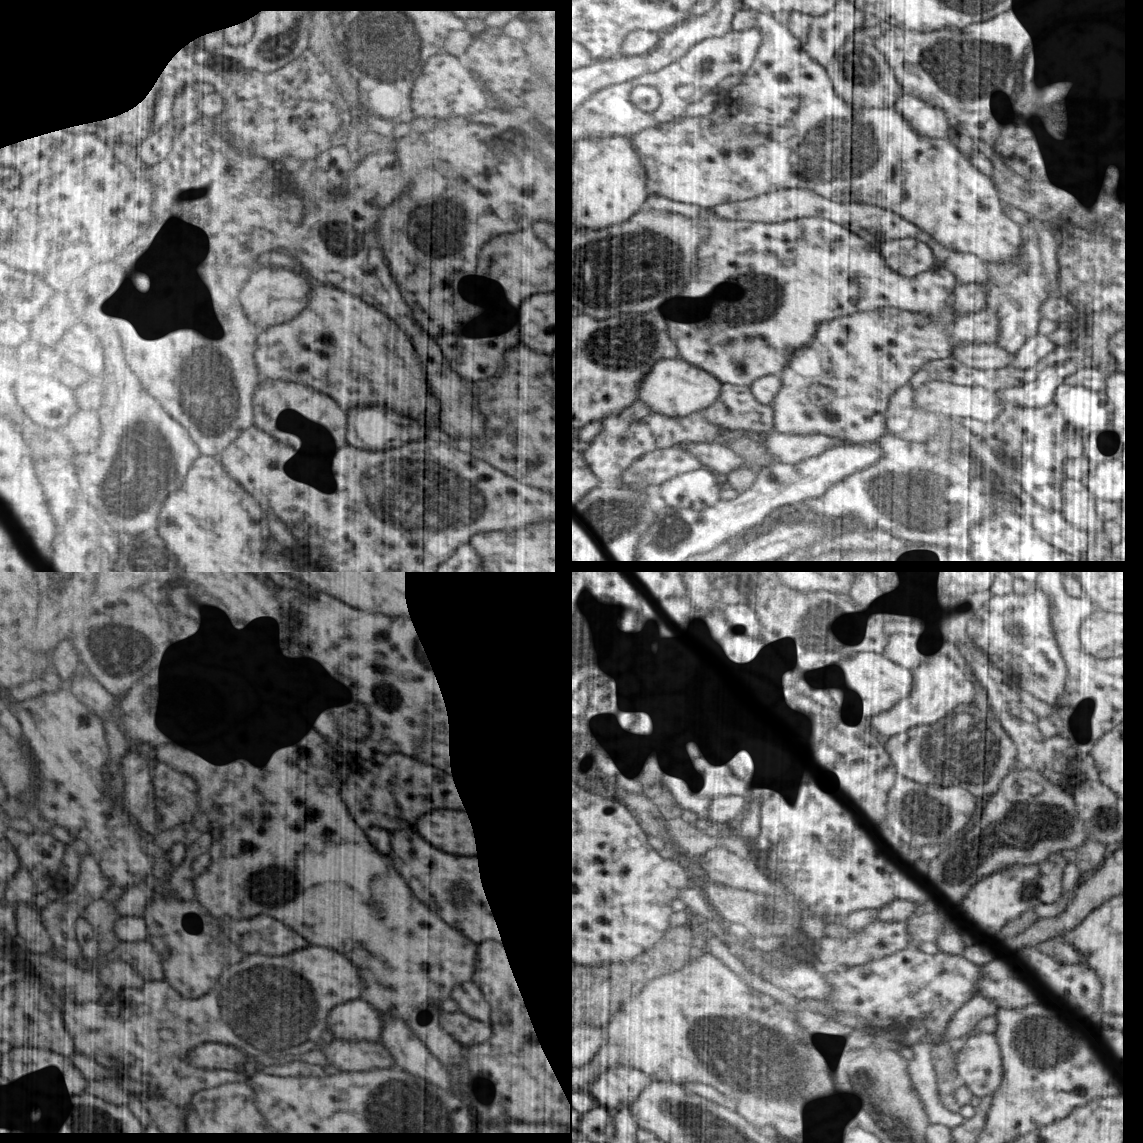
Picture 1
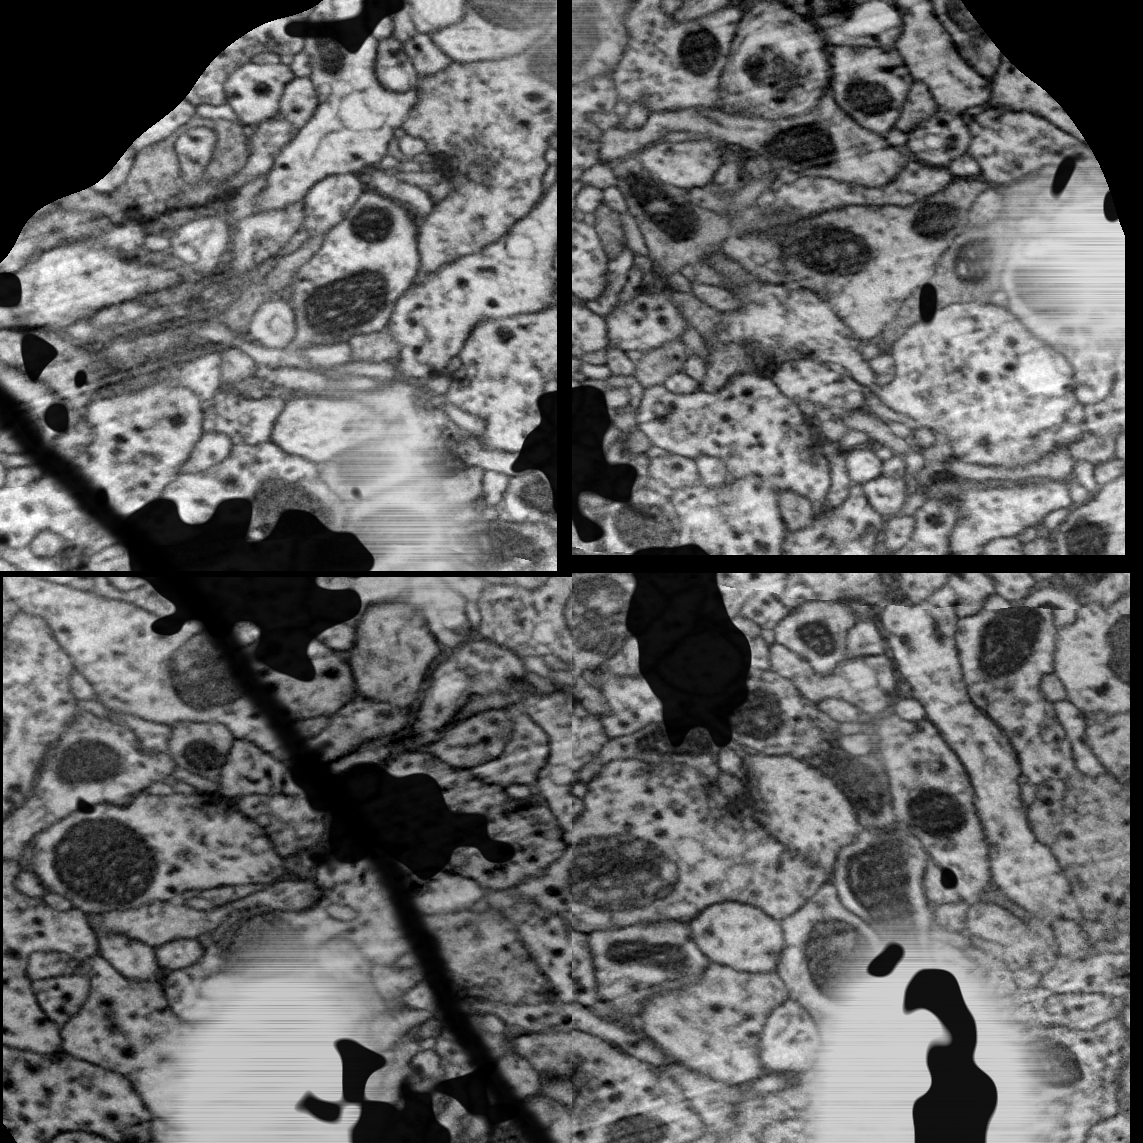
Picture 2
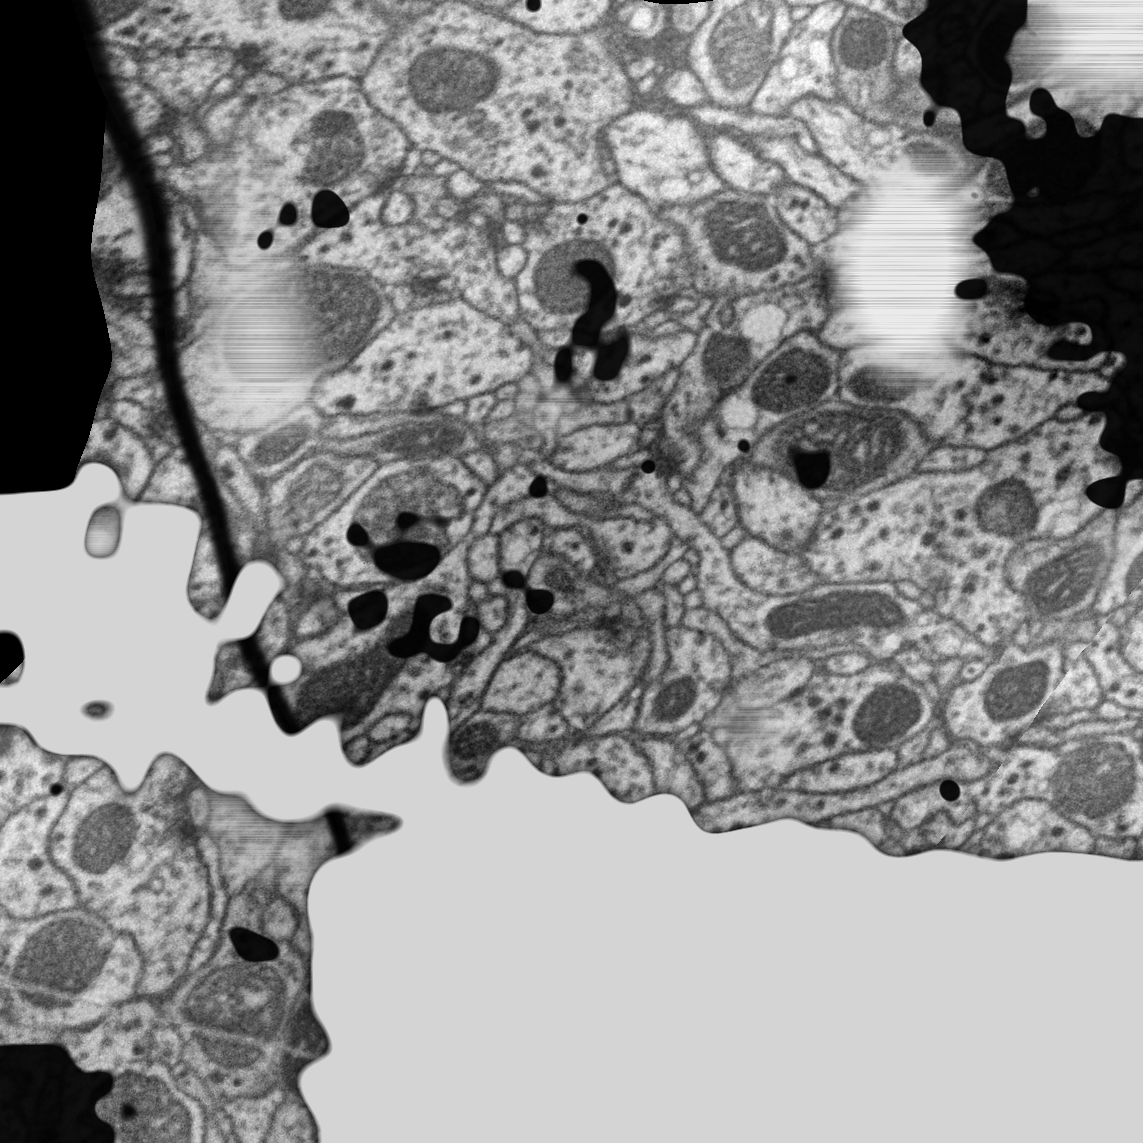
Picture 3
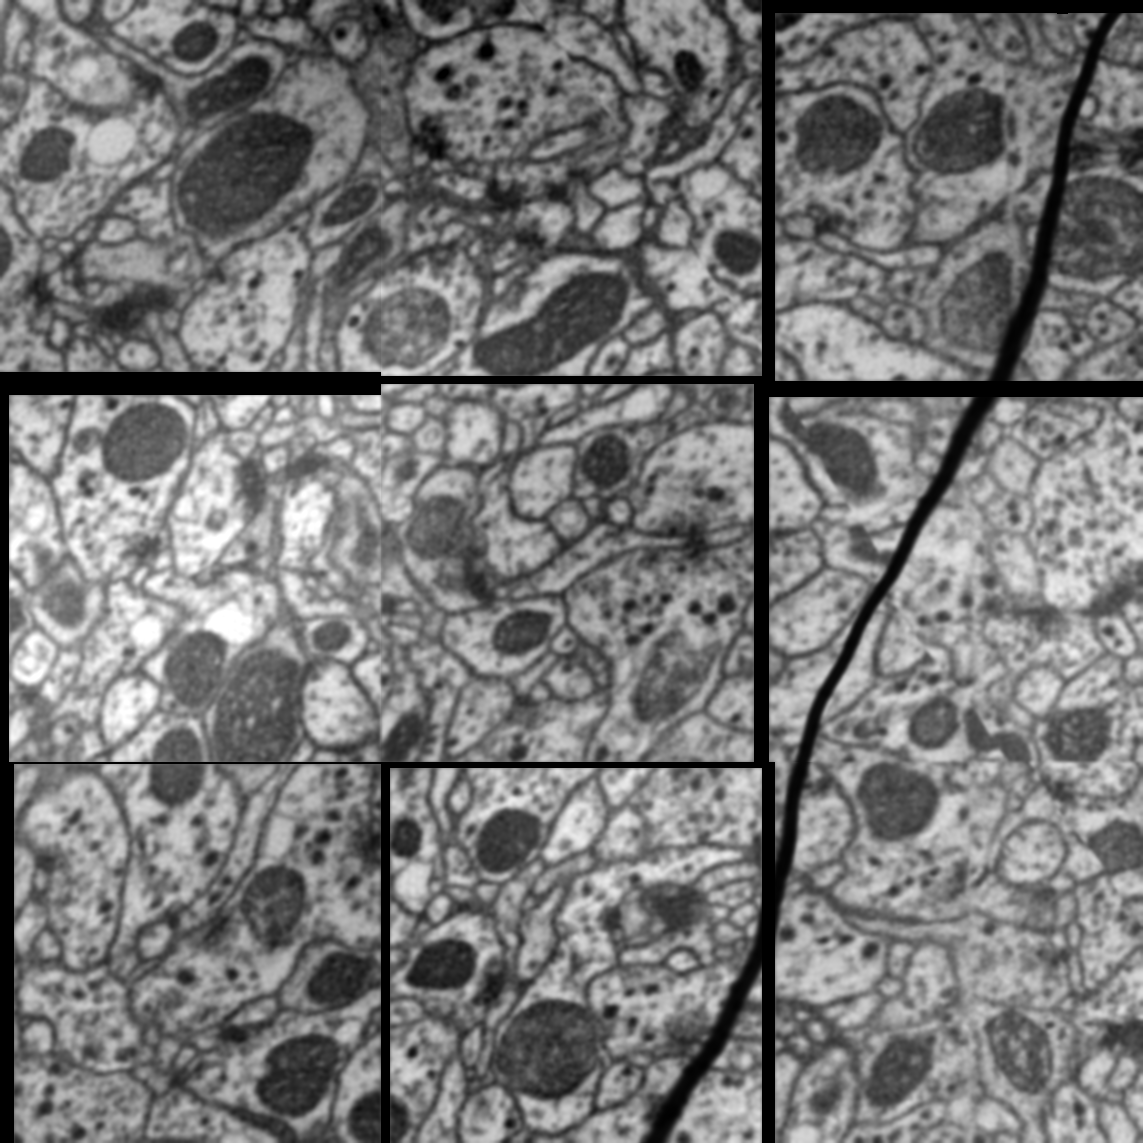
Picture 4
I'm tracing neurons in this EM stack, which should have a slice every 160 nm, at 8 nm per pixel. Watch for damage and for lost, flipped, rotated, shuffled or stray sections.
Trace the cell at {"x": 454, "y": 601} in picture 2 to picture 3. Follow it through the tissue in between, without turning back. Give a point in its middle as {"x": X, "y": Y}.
{"x": 771, "y": 570}

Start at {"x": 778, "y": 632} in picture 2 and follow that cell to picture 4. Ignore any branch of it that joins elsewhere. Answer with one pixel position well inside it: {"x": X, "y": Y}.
{"x": 611, "y": 356}

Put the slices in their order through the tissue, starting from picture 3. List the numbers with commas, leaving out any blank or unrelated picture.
3, 4, 1, 2

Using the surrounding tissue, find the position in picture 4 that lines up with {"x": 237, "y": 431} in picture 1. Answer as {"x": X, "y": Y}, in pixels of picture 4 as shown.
{"x": 831, "y": 552}

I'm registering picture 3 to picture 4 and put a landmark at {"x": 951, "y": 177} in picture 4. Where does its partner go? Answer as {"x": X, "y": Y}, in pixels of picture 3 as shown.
{"x": 112, "y": 952}

